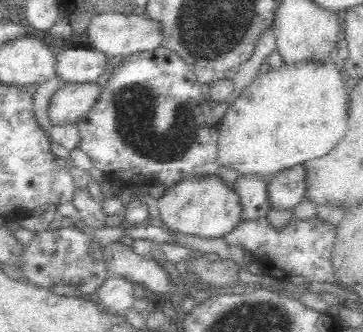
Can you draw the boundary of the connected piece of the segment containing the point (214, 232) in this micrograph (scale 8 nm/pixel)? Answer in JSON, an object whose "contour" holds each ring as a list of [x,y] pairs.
{"contour":[[[201,172],[166,187],[158,199],[158,211],[164,227],[173,234],[219,238],[235,230],[242,221],[242,200],[236,188],[225,184],[217,173]]]}

